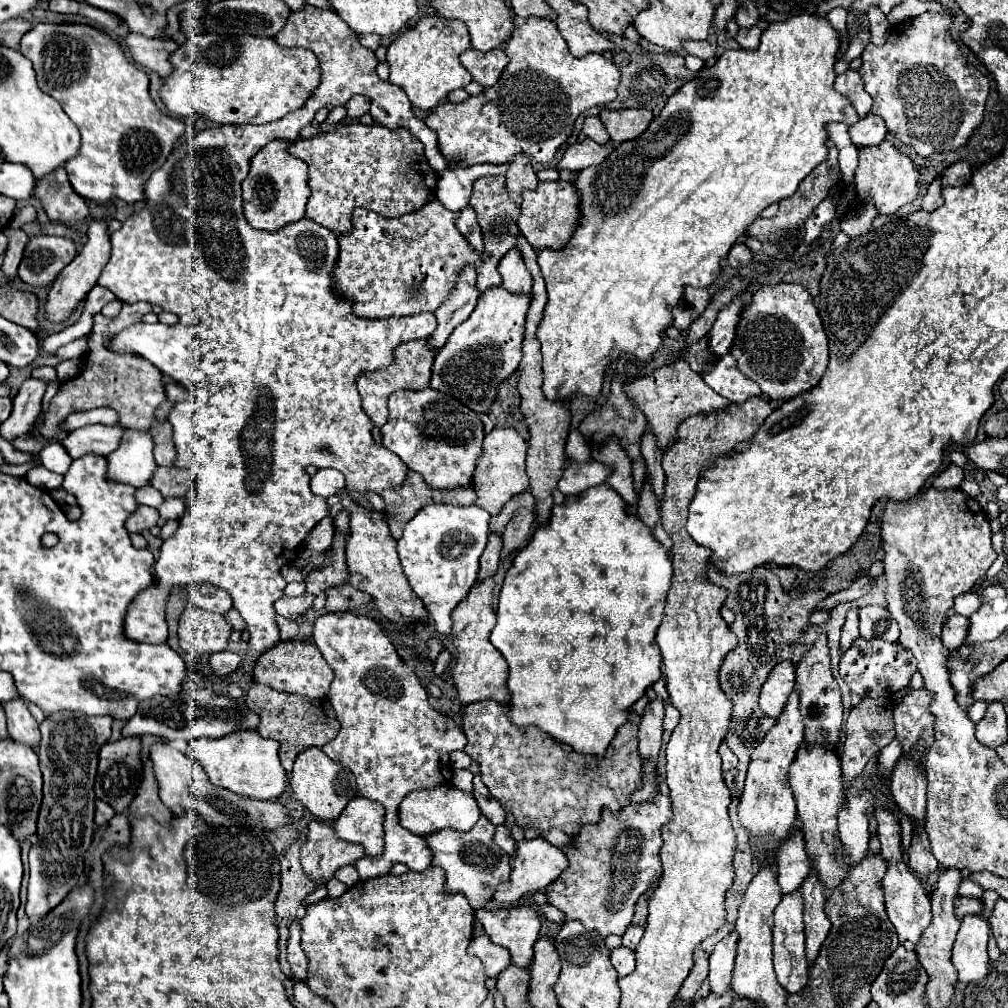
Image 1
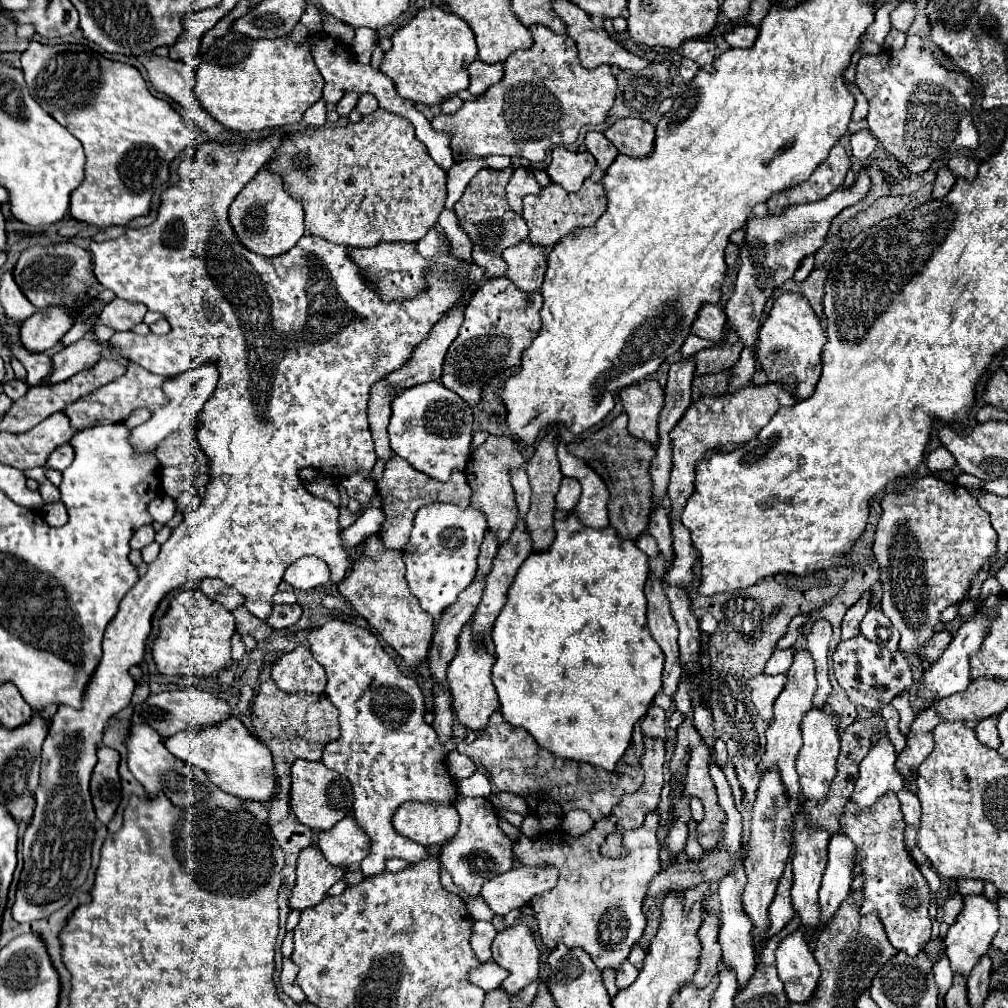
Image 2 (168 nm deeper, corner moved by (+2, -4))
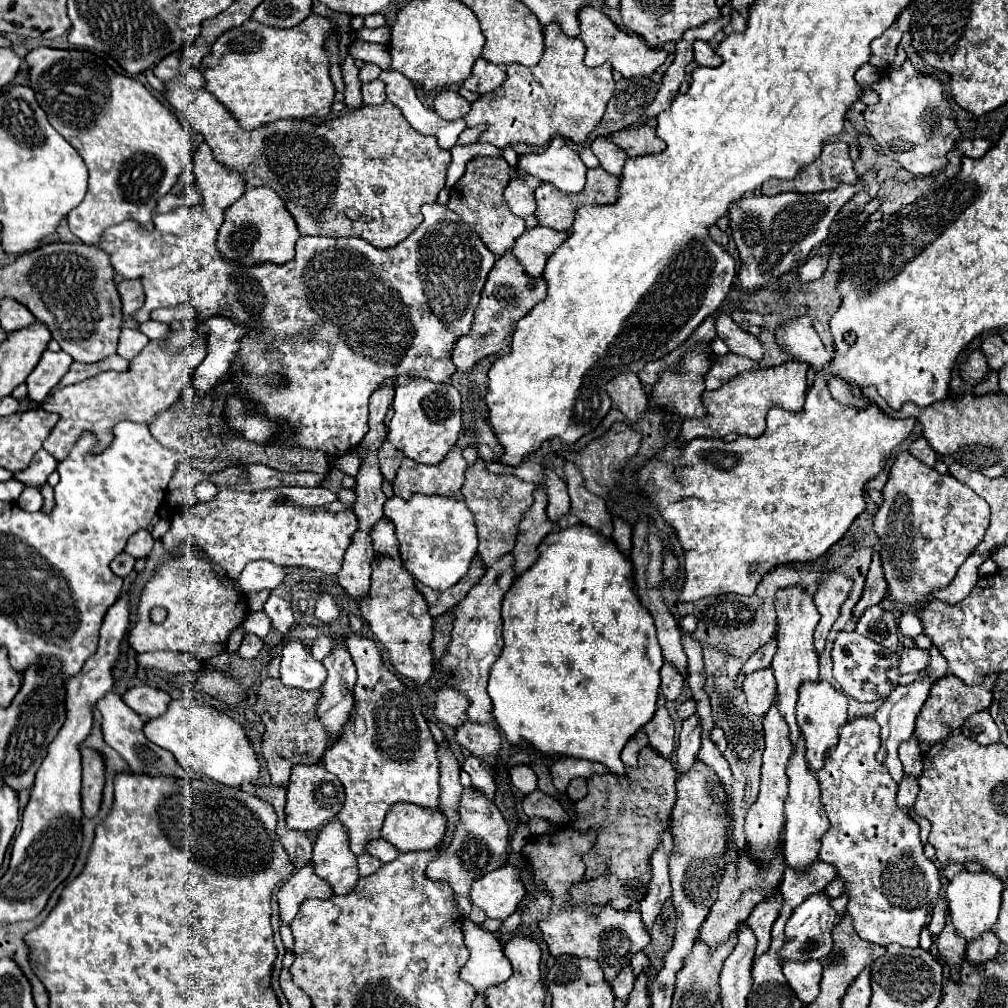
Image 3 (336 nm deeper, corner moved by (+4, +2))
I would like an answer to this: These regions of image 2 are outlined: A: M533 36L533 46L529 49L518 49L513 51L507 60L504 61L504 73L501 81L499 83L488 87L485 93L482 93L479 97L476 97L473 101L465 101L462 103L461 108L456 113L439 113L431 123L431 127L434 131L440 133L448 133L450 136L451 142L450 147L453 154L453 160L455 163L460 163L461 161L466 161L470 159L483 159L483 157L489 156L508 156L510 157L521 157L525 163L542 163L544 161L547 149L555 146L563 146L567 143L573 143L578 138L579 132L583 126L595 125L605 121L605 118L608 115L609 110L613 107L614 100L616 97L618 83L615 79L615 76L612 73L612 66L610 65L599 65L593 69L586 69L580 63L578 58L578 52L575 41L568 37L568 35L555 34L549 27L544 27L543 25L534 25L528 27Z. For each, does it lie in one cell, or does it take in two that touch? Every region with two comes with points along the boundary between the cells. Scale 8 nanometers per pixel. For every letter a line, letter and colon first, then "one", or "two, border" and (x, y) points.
A: one

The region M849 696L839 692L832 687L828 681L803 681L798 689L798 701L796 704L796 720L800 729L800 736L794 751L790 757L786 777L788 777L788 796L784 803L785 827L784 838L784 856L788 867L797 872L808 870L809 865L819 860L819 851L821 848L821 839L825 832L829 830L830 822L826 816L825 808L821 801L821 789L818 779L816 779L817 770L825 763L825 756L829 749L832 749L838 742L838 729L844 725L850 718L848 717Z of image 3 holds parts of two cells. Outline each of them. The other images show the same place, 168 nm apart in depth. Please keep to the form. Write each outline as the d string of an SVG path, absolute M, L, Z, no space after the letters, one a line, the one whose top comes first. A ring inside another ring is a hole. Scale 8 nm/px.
M803 681L798 689L796 720L800 734L806 741L806 761L810 772L816 773L825 763L825 756L838 742L838 729L850 718L848 717L849 696L832 687L828 681Z
M802 735L794 746L786 769L786 777L788 777L788 796L784 803L784 856L788 867L803 872L808 870L809 865L819 860L821 839L829 830L830 822L821 801L821 789L816 773L810 772L809 762L806 761L806 741Z

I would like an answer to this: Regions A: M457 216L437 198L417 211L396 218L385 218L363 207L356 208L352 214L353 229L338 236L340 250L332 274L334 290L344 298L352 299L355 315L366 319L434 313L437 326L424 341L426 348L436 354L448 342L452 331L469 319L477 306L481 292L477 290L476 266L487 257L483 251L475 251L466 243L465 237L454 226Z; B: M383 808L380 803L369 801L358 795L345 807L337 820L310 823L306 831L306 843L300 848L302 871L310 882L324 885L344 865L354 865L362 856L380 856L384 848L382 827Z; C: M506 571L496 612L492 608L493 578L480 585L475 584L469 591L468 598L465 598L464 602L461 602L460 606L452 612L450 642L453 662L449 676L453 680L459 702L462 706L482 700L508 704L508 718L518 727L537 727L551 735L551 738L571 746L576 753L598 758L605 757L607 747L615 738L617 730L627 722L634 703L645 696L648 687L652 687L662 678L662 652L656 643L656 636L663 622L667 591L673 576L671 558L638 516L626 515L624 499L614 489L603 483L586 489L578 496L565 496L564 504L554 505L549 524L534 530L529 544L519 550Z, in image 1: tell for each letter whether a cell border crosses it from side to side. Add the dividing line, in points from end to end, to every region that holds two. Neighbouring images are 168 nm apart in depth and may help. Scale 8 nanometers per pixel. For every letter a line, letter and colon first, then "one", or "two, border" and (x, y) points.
A: two, border (475, 266), (472, 263), (467, 263), (461, 269), (452, 288), (434, 312)
B: two, border (332, 822), (333, 832), (339, 838), (343, 841), (357, 843), (366, 855)
C: two, border (496, 612), (489, 639), (507, 666), (505, 689), (509, 695), (508, 704)

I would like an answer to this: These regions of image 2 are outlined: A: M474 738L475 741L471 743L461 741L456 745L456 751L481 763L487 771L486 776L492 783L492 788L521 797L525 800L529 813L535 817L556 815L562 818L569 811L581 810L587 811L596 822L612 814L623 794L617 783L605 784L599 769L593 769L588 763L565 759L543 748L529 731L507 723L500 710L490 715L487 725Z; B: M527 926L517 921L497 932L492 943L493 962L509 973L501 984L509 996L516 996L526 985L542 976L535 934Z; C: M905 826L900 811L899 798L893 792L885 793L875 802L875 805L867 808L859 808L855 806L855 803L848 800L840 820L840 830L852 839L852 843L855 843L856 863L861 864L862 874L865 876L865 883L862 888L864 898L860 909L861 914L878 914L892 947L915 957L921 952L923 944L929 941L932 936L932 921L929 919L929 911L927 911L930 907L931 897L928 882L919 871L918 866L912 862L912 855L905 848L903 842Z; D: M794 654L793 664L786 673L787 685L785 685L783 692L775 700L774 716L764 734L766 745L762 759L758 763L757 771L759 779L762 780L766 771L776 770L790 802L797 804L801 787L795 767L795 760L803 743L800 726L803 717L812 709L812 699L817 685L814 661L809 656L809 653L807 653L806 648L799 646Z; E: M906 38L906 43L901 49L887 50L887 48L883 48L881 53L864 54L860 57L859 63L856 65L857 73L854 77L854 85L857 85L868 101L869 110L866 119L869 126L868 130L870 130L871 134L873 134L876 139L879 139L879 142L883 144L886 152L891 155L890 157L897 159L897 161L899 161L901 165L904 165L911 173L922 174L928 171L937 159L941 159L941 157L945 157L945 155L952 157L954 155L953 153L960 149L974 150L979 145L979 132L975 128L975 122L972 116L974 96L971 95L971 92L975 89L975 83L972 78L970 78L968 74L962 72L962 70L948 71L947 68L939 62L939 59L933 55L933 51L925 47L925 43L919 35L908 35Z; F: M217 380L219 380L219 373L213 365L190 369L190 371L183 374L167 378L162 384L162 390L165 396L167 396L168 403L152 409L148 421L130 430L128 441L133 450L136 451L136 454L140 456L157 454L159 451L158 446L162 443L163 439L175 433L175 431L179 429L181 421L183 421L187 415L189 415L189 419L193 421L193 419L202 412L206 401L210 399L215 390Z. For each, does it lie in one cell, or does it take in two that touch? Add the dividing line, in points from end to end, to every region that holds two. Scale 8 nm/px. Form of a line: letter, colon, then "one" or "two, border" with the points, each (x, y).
A: one
B: one
C: one
D: one
E: one
F: one

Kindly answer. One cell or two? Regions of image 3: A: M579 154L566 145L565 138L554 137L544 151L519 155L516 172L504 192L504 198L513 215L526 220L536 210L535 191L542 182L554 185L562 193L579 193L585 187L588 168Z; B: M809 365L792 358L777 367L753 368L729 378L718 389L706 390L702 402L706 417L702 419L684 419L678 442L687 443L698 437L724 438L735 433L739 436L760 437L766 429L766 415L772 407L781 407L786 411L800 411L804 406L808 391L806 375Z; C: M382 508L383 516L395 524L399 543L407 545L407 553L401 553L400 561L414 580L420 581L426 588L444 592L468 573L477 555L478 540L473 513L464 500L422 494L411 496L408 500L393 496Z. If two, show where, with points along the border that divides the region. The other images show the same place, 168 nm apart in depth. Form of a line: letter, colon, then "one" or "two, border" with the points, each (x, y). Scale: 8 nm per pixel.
A: two, border (513, 174), (519, 176), (531, 174), (541, 182)
B: one
C: one

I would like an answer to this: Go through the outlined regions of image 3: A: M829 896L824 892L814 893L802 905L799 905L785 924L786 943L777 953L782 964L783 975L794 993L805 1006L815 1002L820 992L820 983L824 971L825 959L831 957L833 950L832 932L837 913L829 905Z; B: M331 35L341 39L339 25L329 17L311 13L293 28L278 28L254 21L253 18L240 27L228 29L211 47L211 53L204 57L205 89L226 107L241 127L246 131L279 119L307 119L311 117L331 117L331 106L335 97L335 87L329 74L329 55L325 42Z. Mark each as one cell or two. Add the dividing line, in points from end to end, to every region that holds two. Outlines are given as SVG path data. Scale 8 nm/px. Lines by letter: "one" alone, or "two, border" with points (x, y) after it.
A: two, border (822, 962), (818, 960), (786, 960), (782, 964)
B: one

